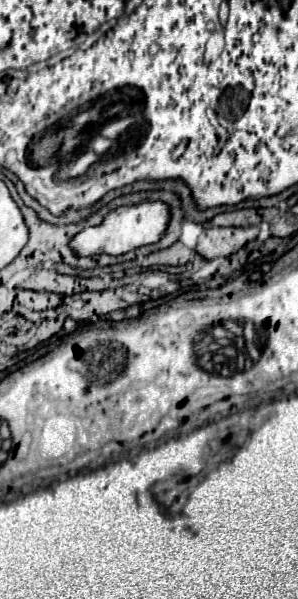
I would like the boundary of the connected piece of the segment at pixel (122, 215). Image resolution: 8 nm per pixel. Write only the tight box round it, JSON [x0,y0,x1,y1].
[69,200,169,258]

